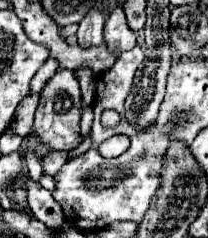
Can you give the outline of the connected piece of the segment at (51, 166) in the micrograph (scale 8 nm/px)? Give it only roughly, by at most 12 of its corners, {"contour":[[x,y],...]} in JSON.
{"contour":[[49,152],[43,158],[43,172],[55,176],[67,162],[67,154]]}

